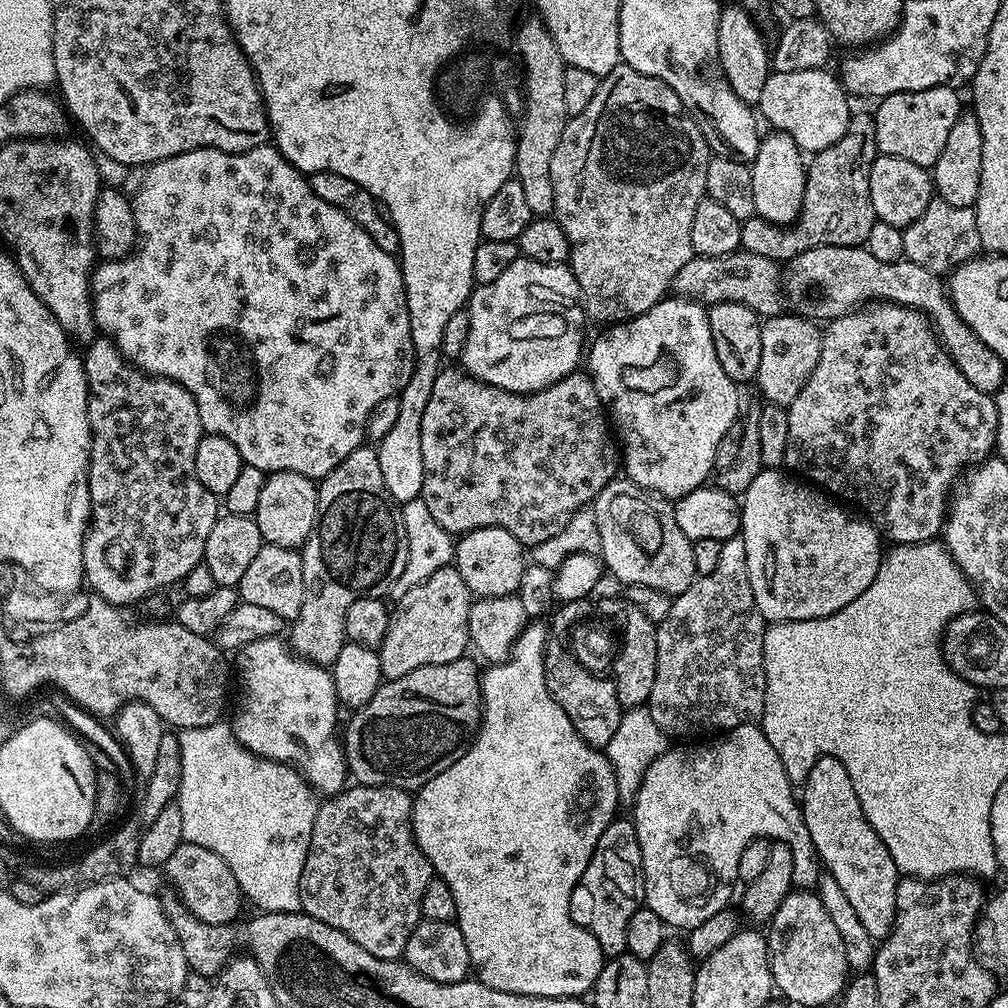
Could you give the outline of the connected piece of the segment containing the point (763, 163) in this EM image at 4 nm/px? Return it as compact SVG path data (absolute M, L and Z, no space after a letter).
M769 131L761 139L756 159L751 161L752 181L754 182L754 206L756 215L763 220L785 226L792 223L800 213L804 197L804 177L806 156L800 147L785 132Z

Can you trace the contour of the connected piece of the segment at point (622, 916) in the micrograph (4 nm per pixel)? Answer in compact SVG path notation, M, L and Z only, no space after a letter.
M617 818L610 821L594 854L570 898L570 914L582 930L594 934L598 946L605 957L625 955L626 926L634 910L644 904L644 871L642 870L642 850L638 846L636 825L631 819Z

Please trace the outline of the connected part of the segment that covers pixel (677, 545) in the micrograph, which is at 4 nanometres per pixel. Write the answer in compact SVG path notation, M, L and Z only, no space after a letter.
M617 478L596 496L591 505L598 522L599 555L603 567L624 586L641 584L662 590L670 597L682 595L696 581L692 541L682 534L673 501L639 488L627 478Z

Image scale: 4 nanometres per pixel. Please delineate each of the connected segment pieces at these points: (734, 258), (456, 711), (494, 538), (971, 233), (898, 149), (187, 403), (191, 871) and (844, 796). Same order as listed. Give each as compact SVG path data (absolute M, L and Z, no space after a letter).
M737 250L725 256L697 256L693 255L682 270L672 280L671 291L677 297L686 300L695 300L697 304L711 306L722 302L738 302L750 306L762 318L781 315L780 300L782 301L782 268L777 261L770 258L762 258L758 254L750 254L743 250Z
M468 659L422 666L418 670L410 670L410 674L402 674L402 678L384 680L374 696L351 713L348 729L342 733L342 745L347 771L356 784L392 784L396 788L415 790L430 782L434 774L442 774L442 770L458 762L479 732L482 719L482 672L479 667L476 669L475 659Z
M479 528L465 532L454 544L454 567L462 574L462 582L472 591L473 597L511 596L519 593L526 567L526 548L510 530Z
M933 198L922 210L922 218L903 229L903 234L904 259L937 274L951 274L959 264L976 259L982 252L975 207L950 206L939 198Z
M955 87L927 88L913 92L899 92L883 97L874 109L876 118L876 147L885 156L906 158L918 166L931 169L936 163L946 137L962 111L960 96Z
M97 338L87 345L88 353L83 353L86 382L88 383L88 421L92 431L92 445L88 451L88 489L92 503L92 519L88 532L84 535L84 578L87 587L92 587L99 599L117 606L142 602L149 596L159 593L160 588L168 588L171 584L179 585L194 570L194 566L202 563L206 550L206 538L210 538L210 530L214 530L214 522L218 518L218 497L202 482L198 482L198 474L194 474L194 454L198 454L198 442L202 435L198 406L194 398L178 382L168 380L164 376L150 376L141 372L116 349L115 344L107 338Z
M187 842L178 846L174 854L162 865L162 872L168 875L172 883L175 899L184 905L184 909L202 922L211 924L232 924L240 912L242 893L238 886L238 878L234 878L234 870L214 854L214 850L206 850L206 846L194 846Z
M822 756L810 770L802 785L802 811L806 830L810 830L810 838L816 847L819 863L842 886L846 899L854 905L854 911L862 921L862 926L870 930L872 939L879 942L892 933L892 927L896 921L896 885L898 873L894 866L894 858L890 858L890 850L878 838L874 826L866 818L862 810L862 802L858 802L858 794L854 794L854 782L850 782L850 774L846 774L846 766L838 762L833 756Z

